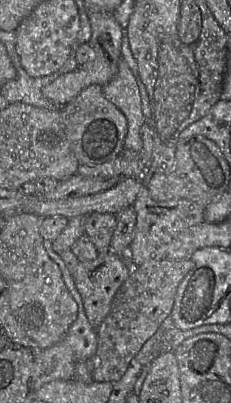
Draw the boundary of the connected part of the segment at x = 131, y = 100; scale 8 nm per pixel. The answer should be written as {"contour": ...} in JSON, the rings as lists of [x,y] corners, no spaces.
{"contour":[[[123,58],[119,61],[116,76],[107,85],[101,87],[105,98],[121,110],[127,118],[128,132],[124,141],[125,151],[141,154],[143,147],[141,127],[145,117],[138,84]]]}

